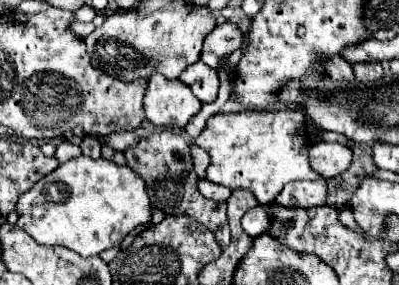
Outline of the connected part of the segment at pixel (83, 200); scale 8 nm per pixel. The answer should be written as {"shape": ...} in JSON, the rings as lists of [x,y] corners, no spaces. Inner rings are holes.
{"shape":[[[80,155],[42,177],[32,187],[32,191],[22,195],[22,199],[18,199],[16,203],[16,213],[20,215],[18,227],[32,235],[38,243],[62,245],[82,257],[92,257],[114,245],[120,245],[122,239],[136,227],[146,227],[152,221],[152,201],[146,193],[146,183],[138,175],[134,175],[128,165],[116,165],[114,161],[106,161],[102,157],[90,159],[86,155]]]}

